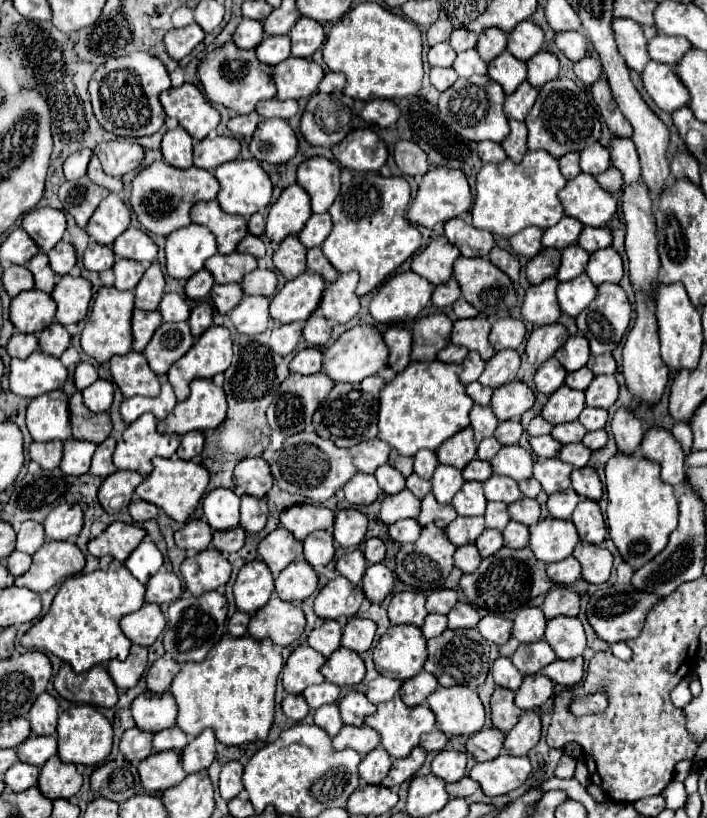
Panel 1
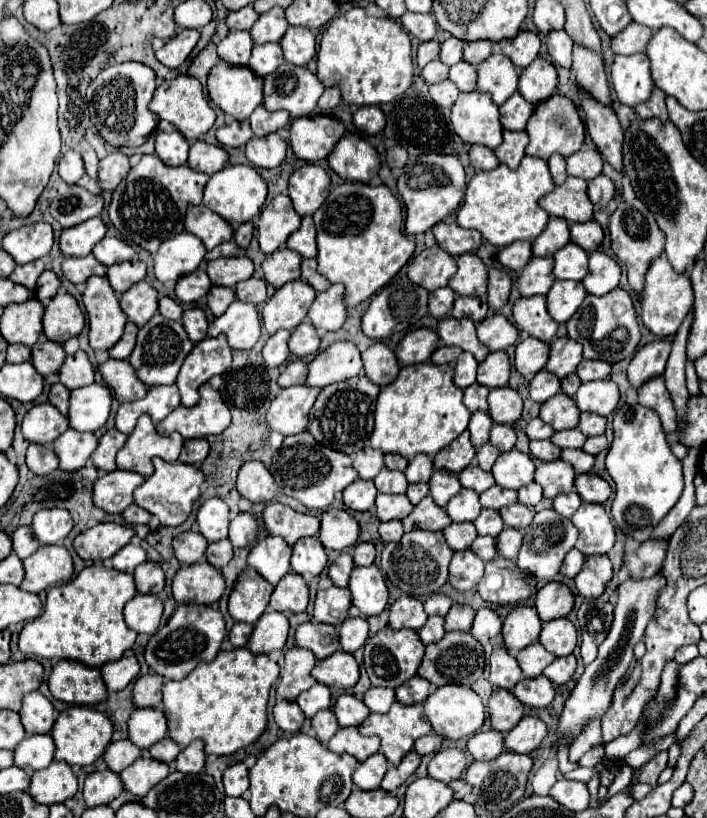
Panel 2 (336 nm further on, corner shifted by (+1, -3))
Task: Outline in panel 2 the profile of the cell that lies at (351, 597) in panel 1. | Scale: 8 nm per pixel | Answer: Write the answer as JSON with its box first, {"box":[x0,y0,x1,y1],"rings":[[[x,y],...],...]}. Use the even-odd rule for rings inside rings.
{"box":[315,587,351,625],"rings":[[[329,587],[325,591],[317,591],[315,597],[315,619],[319,623],[341,625],[349,617],[351,607],[351,591],[341,587]]]}

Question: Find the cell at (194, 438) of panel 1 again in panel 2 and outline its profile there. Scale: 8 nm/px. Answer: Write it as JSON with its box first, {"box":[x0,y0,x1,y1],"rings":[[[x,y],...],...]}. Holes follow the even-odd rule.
{"box":[179,439,209,465],"rings":[[[187,439],[183,443],[179,461],[181,463],[189,463],[189,465],[199,465],[209,453],[209,443],[207,439]]]}

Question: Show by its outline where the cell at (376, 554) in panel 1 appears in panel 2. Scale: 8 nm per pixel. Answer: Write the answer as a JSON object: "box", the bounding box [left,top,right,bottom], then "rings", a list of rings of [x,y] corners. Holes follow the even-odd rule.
{"box":[353,543,375,567],"rings":[[[357,543],[355,551],[353,551],[353,557],[355,557],[355,565],[361,565],[361,567],[373,565],[373,561],[375,561],[375,545],[373,543]]]}

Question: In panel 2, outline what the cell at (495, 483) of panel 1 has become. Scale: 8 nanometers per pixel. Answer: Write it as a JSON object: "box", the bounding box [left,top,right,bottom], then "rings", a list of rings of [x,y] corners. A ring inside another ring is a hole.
{"box":[481,485,517,509],"rings":[[[493,485],[491,489],[481,493],[481,505],[489,507],[489,509],[501,509],[501,507],[513,505],[515,501],[517,501],[517,491],[503,489],[499,485]]]}

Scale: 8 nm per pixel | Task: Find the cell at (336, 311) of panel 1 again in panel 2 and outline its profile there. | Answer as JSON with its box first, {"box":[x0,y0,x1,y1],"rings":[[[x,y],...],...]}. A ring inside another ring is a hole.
{"box":[309,285,347,331],"rings":[[[331,285],[327,291],[317,293],[311,309],[309,309],[309,319],[311,325],[317,331],[337,331],[347,319],[345,311],[345,301],[343,301],[343,285]]]}

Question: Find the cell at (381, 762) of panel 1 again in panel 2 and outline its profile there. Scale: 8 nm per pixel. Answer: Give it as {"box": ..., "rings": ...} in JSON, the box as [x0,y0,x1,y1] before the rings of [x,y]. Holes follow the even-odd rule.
{"box":[353,753,387,791],"rings":[[[375,753],[367,761],[359,763],[359,767],[353,773],[353,783],[363,791],[379,789],[385,773],[387,773],[387,759],[381,753]]]}

